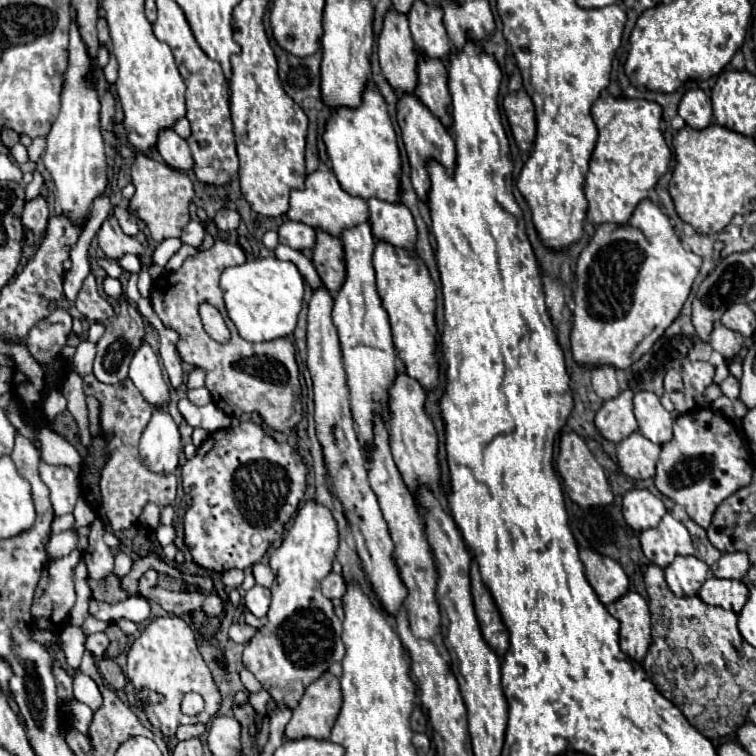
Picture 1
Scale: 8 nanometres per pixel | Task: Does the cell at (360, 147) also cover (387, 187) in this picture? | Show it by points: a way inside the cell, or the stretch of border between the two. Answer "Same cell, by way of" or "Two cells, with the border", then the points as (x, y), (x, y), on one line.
Same cell, by way of (376, 179)

